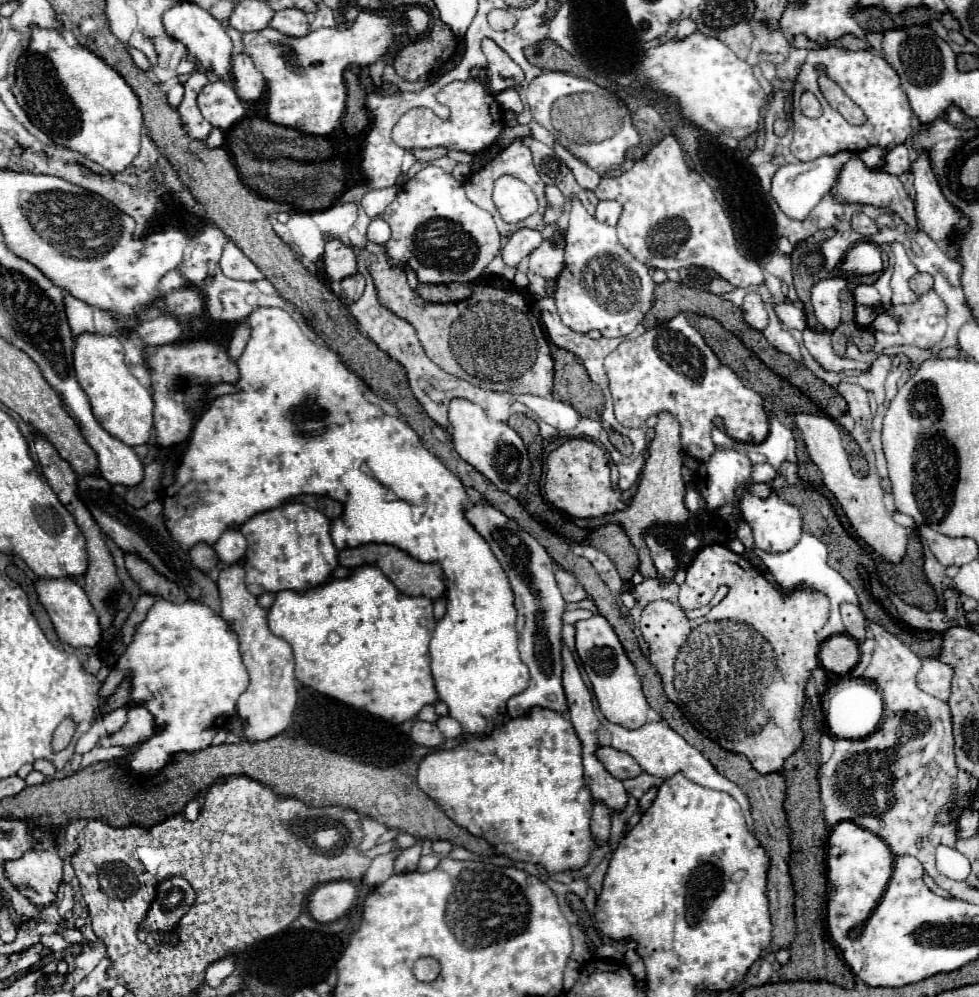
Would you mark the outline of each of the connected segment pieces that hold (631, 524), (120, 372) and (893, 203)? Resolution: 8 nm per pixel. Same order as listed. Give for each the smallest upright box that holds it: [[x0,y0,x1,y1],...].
[[607,411,689,579],[73,335,153,447],[833,157,919,231]]

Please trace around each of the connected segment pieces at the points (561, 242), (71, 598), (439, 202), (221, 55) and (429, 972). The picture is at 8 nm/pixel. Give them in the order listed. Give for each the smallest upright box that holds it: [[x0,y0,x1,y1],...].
[[529,229,565,279],[35,579,103,647],[381,165,501,283],[163,3,233,85],[413,957,439,981]]

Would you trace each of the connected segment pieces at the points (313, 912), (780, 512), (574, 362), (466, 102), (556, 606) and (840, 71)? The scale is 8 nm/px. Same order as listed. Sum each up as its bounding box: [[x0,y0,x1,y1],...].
[[307,881,355,923],[737,489,801,553],[551,343,605,419],[393,79,503,155],[465,503,567,717],[791,47,913,161]]

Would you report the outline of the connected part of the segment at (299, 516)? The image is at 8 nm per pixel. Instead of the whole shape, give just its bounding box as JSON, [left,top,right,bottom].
[241,503,337,595]

